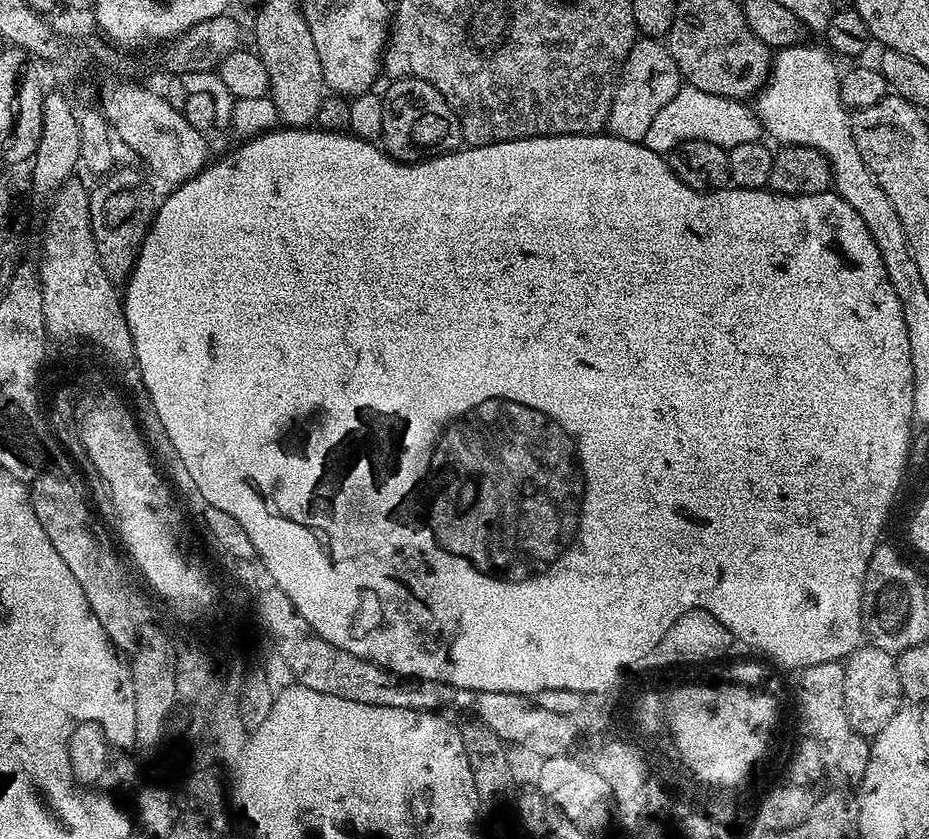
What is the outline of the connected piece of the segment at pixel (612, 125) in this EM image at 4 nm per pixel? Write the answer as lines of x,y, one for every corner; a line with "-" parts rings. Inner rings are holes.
640,38
630,50
620,72
620,81
616,84
616,93
612,95
612,105
606,125
611,135
629,140
635,144
646,138
646,130
654,122
654,117
682,86
682,77
667,43
656,38

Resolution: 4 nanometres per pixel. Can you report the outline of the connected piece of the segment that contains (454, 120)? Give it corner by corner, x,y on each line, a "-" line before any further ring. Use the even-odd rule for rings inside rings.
413,76
405,80
392,80
389,88
382,92
382,134
379,143
385,152
401,164
419,164
432,156
444,156
448,152
457,151
461,147
460,120
456,111
448,105
446,98
430,86
430,82
419,80

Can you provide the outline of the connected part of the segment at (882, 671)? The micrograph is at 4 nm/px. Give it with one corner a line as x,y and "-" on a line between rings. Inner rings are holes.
861,646
843,661
843,666
846,674
844,697
850,726
866,737
875,738
906,703
902,682
898,682
896,656
875,646

